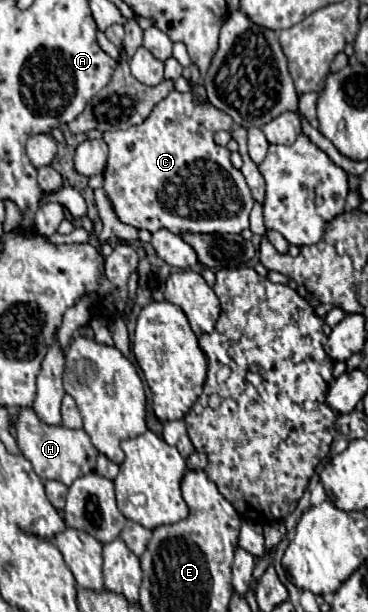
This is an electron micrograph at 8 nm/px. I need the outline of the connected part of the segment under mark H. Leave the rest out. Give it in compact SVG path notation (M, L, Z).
M28 407L20 409L18 421L16 421L16 441L18 441L18 447L20 447L22 455L32 461L34 471L42 481L52 479L52 481L60 481L66 487L70 487L74 479L96 471L98 449L92 445L90 437L84 431L44 425L36 417L36 413Z

